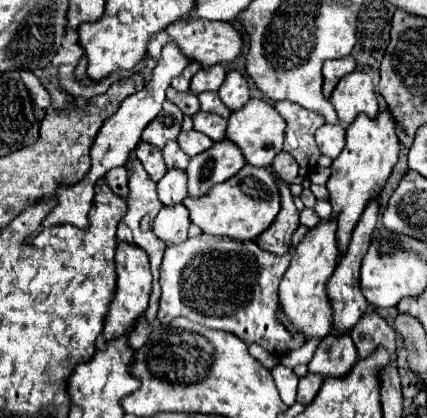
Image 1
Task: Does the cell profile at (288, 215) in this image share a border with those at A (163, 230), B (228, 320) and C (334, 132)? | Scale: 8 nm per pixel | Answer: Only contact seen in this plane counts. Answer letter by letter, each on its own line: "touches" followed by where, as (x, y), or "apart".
A: apart
B: touches (270, 250)
C: apart

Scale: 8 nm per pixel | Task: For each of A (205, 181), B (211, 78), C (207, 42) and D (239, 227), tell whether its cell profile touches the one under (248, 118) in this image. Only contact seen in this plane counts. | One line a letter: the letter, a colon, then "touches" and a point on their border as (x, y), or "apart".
A: touches (238, 147)
B: apart
C: apart
D: touches (257, 166)

